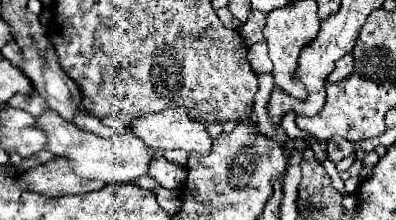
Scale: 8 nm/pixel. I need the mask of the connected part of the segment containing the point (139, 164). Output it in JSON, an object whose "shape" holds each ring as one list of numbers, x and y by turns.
{"shape":[[51,110,37,116,35,124,39,126,39,130,43,128,43,132,47,134,47,150,53,156,63,156,77,176,103,180,111,184,111,182,133,182,135,178,147,174,149,170,149,158,153,156,153,150,147,148,145,144,139,144,139,140,135,140,131,132,125,132,123,136,115,138,99,138,91,132,79,130,73,124,67,124,57,112]]}

